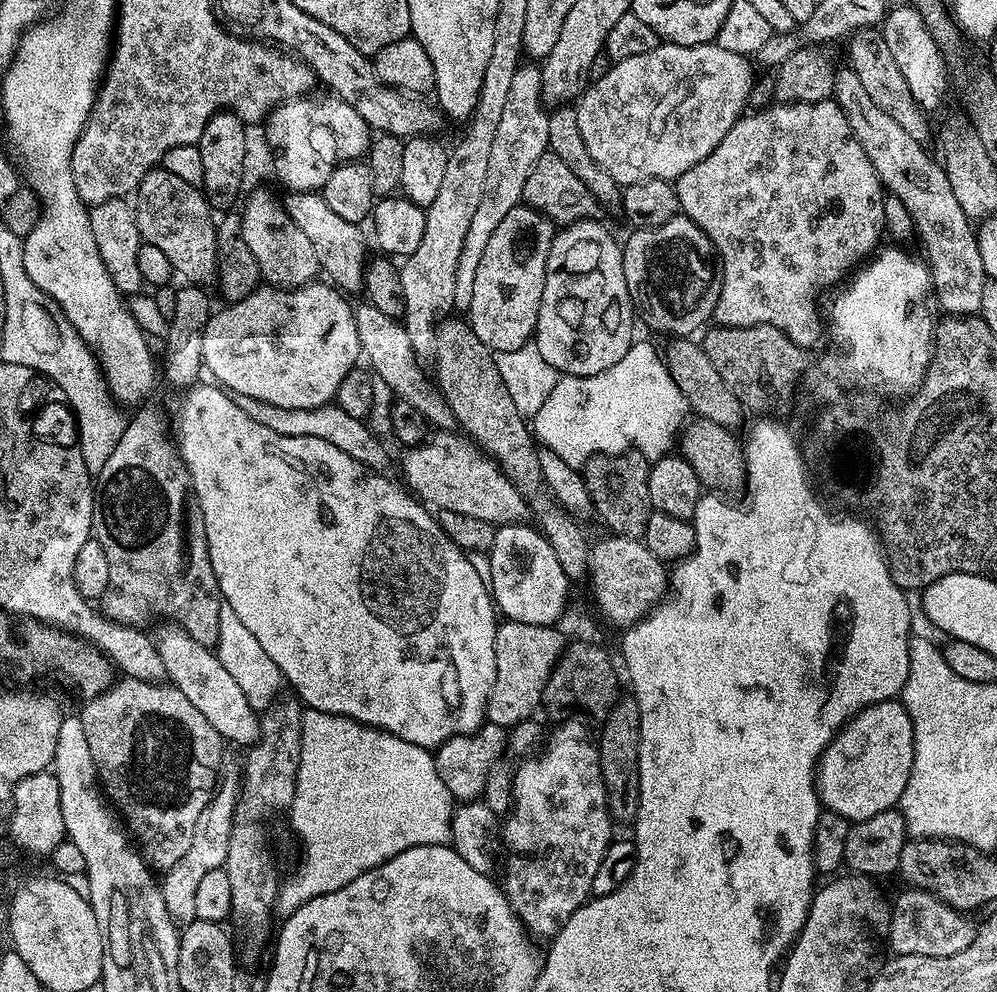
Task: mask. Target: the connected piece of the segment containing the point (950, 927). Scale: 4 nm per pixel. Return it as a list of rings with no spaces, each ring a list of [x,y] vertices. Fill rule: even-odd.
[[[905,887],[904,893],[890,904],[888,917],[887,947],[890,946],[895,955],[918,954],[922,958],[946,958],[950,954],[958,954],[958,950],[964,950],[976,937],[977,921],[972,921],[971,915],[965,914],[959,908],[951,908],[946,902],[942,902],[934,894],[923,892],[917,888]]]

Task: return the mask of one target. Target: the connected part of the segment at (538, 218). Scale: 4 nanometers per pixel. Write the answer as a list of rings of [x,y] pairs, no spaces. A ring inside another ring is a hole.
[[[518,204],[518,206],[508,209],[503,214],[485,240],[472,274],[468,316],[473,339],[485,343],[493,353],[518,350],[526,342],[531,341],[533,334],[537,331],[541,302],[545,299],[547,291],[549,250],[552,243],[555,243],[555,237],[556,226],[548,217],[528,205]],[[516,246],[522,246],[522,263],[518,260]]]

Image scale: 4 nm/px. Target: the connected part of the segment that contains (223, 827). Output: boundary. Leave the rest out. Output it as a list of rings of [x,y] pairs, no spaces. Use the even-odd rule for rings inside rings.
[[[231,754],[225,755],[220,761],[216,790],[213,792],[212,800],[206,806],[206,810],[202,810],[202,814],[198,814],[198,822],[194,825],[194,835],[192,835],[189,848],[186,849],[186,854],[182,854],[182,858],[178,858],[178,862],[174,862],[174,866],[170,866],[170,870],[163,873],[162,879],[159,881],[169,918],[177,926],[193,923],[196,920],[194,897],[199,883],[202,882],[202,877],[210,874],[210,870],[224,867],[226,850],[230,848],[232,819],[236,813],[236,802],[241,791],[242,772],[238,767],[238,760],[235,760]]]

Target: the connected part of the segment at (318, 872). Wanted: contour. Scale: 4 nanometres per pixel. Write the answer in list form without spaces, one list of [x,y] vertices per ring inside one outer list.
[[[305,707],[300,713],[300,761],[296,770],[296,789],[290,815],[292,815],[292,828],[296,831],[296,836],[300,839],[300,844],[304,847],[304,857],[300,860],[300,869],[289,878],[288,881],[279,885],[276,893],[275,911],[281,912],[281,917],[286,918],[294,910],[298,910],[310,898],[318,898],[322,894],[330,894],[346,882],[354,882],[364,872],[369,872],[371,868],[376,868],[382,862],[402,854],[402,850],[410,850],[414,846],[426,846],[427,844],[443,844],[452,835],[452,813],[454,811],[454,798],[450,790],[446,790],[446,782],[438,778],[436,761],[433,753],[427,748],[418,746],[414,742],[406,742],[389,732],[381,732],[378,728],[370,728],[366,724],[360,724],[357,720],[351,720],[345,716],[335,716],[326,714],[317,708]]]

